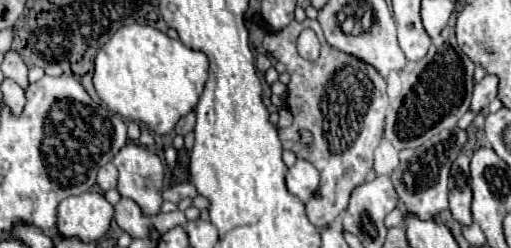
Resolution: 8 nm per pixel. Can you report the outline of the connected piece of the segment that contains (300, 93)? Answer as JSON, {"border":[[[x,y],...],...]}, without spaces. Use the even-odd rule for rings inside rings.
{"border":[[[304,19],[302,23],[292,21],[286,29],[268,33],[262,47],[270,51],[276,61],[282,61],[290,73],[286,103],[294,115],[294,121],[288,129],[280,129],[278,135],[284,149],[294,151],[296,157],[308,159],[320,171],[320,187],[306,201],[306,215],[314,227],[324,229],[332,225],[348,207],[350,193],[358,185],[366,183],[368,173],[372,171],[374,149],[380,145],[388,107],[386,83],[370,65],[332,49],[324,39],[320,23],[314,19]],[[296,29],[316,31],[322,45],[316,61],[306,61],[296,53]],[[302,131],[312,133],[310,145],[300,141]]]}

